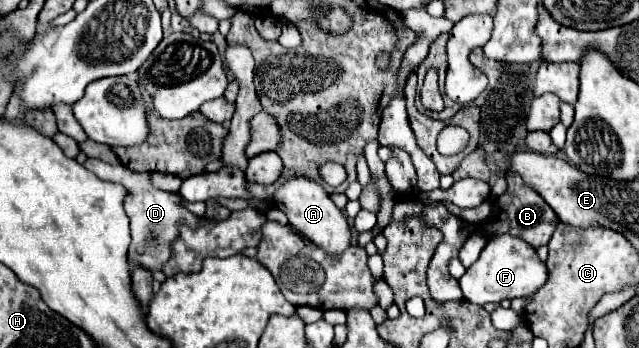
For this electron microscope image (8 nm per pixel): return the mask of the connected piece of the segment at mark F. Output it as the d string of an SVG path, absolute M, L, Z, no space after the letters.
M493 236L487 246L483 248L479 260L467 268L463 278L459 280L463 296L479 306L485 306L489 302L501 302L505 298L513 300L519 296L531 296L535 290L539 290L547 282L547 266L539 260L537 252L529 248L523 240L517 240L515 236Z

